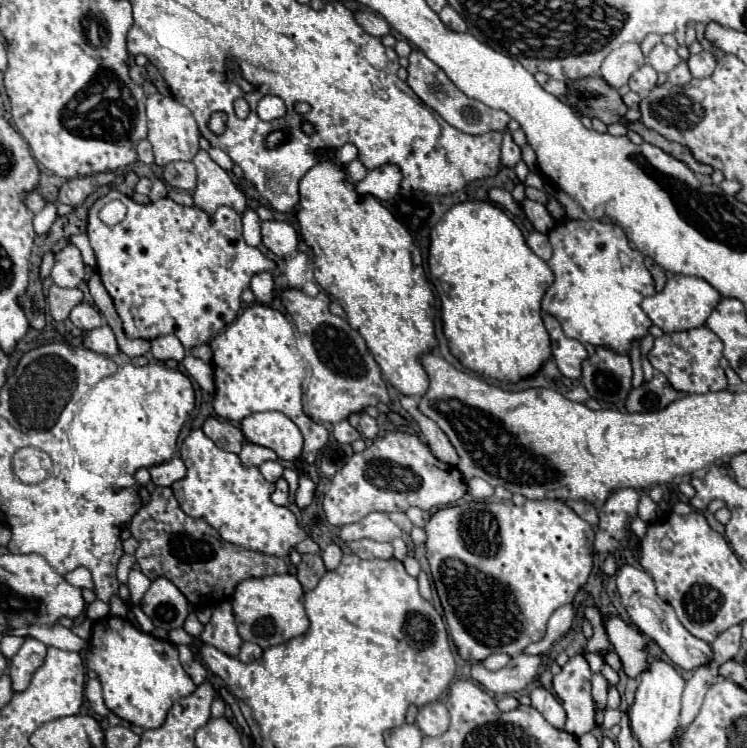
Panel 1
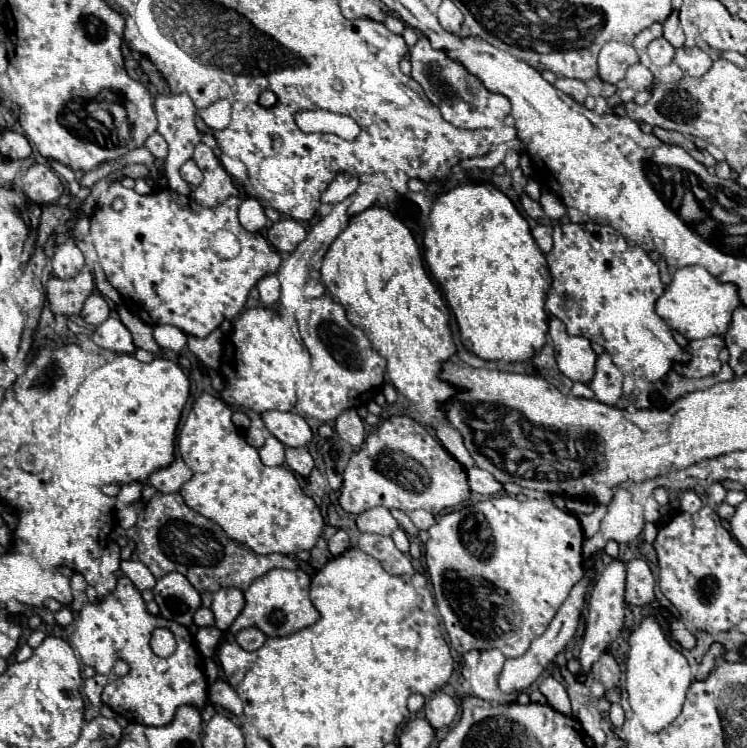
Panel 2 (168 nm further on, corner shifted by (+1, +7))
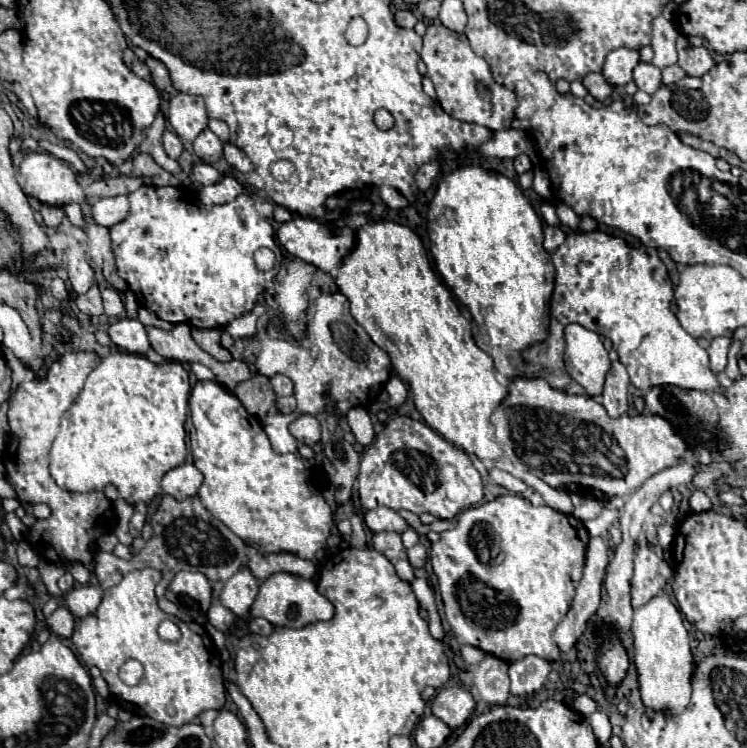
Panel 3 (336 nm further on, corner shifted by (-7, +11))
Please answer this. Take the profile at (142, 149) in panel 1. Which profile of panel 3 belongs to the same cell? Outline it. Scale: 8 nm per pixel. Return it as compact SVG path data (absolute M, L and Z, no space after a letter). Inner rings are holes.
M165 131L165 135L163 135L163 147L165 147L165 151L167 151L167 155L169 157L173 157L173 159L179 159L179 155L183 153L183 143L181 143L181 139L173 133L173 131Z

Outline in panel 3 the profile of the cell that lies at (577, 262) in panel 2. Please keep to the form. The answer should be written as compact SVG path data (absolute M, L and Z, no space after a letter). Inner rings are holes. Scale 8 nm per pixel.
M593 231L567 235L565 243L551 255L551 261L557 273L551 313L563 325L577 323L611 339L637 389L649 391L655 385L675 385L687 391L705 391L721 411L729 409L717 375L709 369L707 351L681 327L673 311L671 279L653 251L631 249L621 237Z

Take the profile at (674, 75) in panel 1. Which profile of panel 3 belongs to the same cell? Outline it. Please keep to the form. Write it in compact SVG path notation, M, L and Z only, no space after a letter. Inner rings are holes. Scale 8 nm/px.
M671 65L671 67L661 69L661 81L663 81L663 85L671 85L671 83L683 79L683 77L685 77L685 73L683 73L683 69L677 67L677 65Z

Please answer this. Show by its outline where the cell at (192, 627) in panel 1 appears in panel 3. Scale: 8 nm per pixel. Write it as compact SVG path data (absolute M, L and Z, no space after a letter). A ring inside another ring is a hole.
M213 603L207 617L209 617L209 623L219 631L229 631L233 627L233 623L237 621L235 613L229 611L227 607L223 607L221 603Z

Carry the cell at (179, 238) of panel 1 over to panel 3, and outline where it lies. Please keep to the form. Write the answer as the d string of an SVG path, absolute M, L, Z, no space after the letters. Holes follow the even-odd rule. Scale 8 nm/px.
M143 185L139 191L129 195L129 205L131 209L127 219L111 227L111 241L117 259L117 273L127 281L141 307L151 309L159 319L173 325L187 323L197 329L225 327L235 317L249 313L255 307L259 293L267 285L267 273L263 272L275 265L273 251L279 253L279 247L275 243L273 227L257 215L251 197L239 195L231 203L207 207L201 205L199 197L191 189Z

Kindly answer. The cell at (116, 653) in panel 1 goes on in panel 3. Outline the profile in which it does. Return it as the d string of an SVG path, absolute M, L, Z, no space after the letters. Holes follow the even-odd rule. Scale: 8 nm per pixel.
M145 567L127 573L119 585L105 589L99 609L77 621L71 641L81 661L85 665L95 665L101 671L101 677L107 681L109 693L119 707L123 703L123 707L135 715L181 727L191 723L201 711L221 711L227 693L219 671L219 655L209 645L201 625L181 621L179 641L163 641L157 635L157 625L163 619L171 619L171 615L163 613L157 605L153 577L161 577L161 573ZM129 659L137 659L145 667L145 677L137 687L129 687L117 677L119 667Z

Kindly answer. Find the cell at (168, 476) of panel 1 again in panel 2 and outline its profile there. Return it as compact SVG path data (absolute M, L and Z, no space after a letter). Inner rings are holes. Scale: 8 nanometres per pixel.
M173 459L169 465L153 471L149 475L149 483L157 489L157 491L163 491L163 493L173 493L173 491L179 491L179 487L191 477L191 469L185 465L183 459Z

